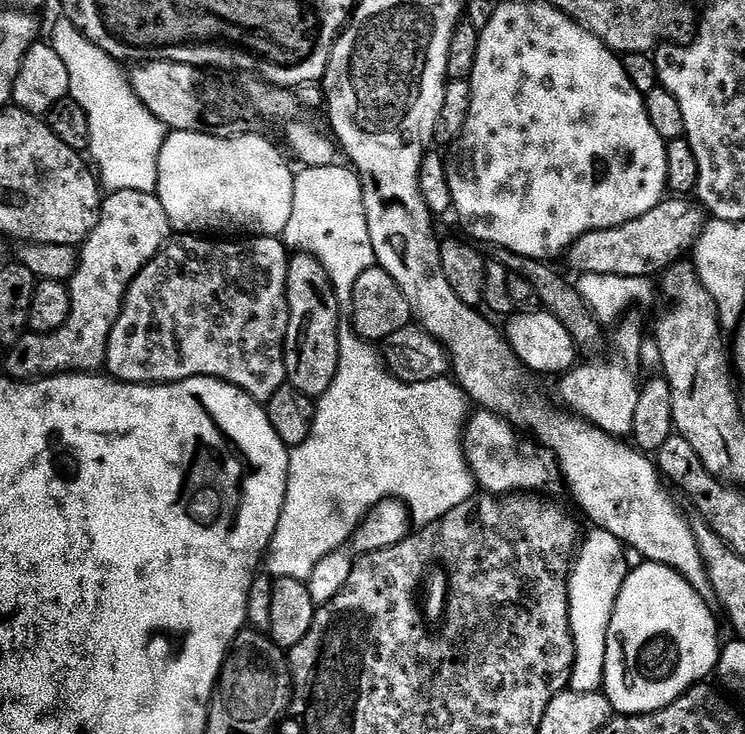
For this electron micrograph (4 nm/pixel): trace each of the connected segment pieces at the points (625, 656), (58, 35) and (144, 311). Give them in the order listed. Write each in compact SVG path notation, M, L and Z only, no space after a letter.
M641 562L629 571L628 577L624 580L622 590L616 599L614 606L614 614L610 618L610 630L606 638L606 662L604 663L604 687L602 689L610 703L612 703L613 713L622 716L643 716L645 712L657 712L666 706L670 706L679 698L683 692L693 688L698 683L707 681L711 672L717 671L720 663L720 650L722 647L722 639L716 633L716 620L712 617L712 612L708 609L708 604L703 595L694 590L694 586L690 586L690 582L686 582L684 575L676 569L666 566L665 564L654 564L651 562Z
M60 18L52 28L50 43L62 62L66 63L70 76L69 97L82 106L90 121L88 154L95 162L93 165L101 185L107 191L155 192L158 158L168 133L165 124L141 102L129 75L120 68L120 62L85 38L74 22Z
M180 234L169 239L152 261L132 280L124 295L118 318L110 330L106 350L107 375L126 384L171 384L173 380L185 380L195 376L213 376L240 388L255 400L267 402L287 381L286 362L284 361L284 339L287 336L287 276L290 259L289 249L283 239L274 236L253 236L247 238L205 238L200 234Z

